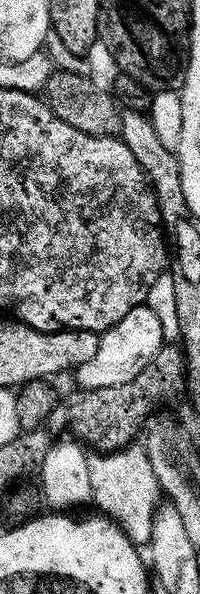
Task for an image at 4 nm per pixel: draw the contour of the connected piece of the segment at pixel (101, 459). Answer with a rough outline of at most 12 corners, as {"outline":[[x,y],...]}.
{"outline":[[144,445],[92,453],[96,507],[148,545],[163,493]]}

